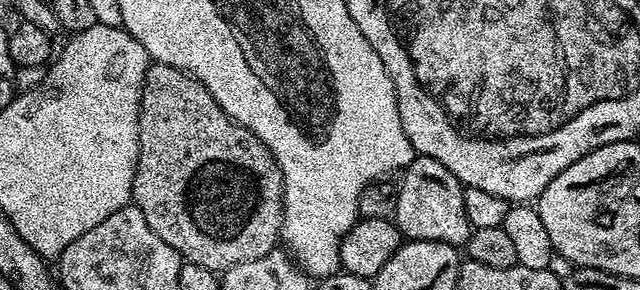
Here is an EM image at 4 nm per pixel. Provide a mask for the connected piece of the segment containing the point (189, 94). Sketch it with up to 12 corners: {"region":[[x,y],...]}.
{"region":[[150,64],[132,204],[190,265],[278,248],[271,151]]}

